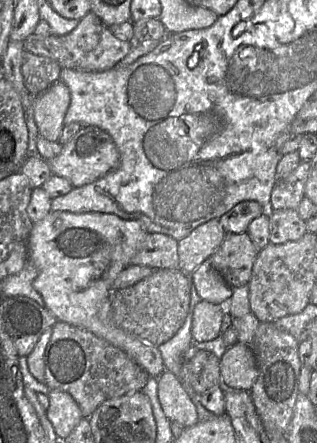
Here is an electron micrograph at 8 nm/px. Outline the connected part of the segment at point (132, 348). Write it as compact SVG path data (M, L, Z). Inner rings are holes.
M50 211L42 220L34 223L28 239L28 262L37 270L34 289L41 295L46 309L57 321L66 322L92 332L113 346L123 350L150 376L158 377L164 371L164 361L157 346L147 343L117 327L113 322L111 293L114 280L128 267L147 235L141 222L123 220L112 214L97 212L75 214Z

